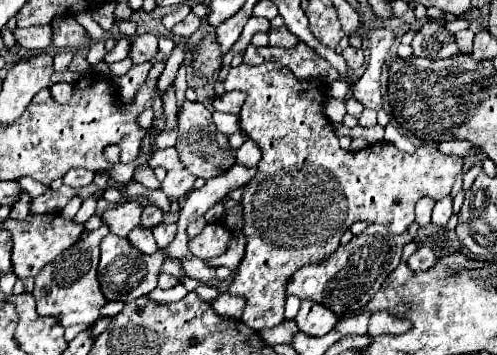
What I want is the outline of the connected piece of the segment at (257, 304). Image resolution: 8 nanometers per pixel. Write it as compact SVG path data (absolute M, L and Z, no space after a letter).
M241 64L229 70L223 88L227 92L239 90L247 94L239 112L241 132L253 140L263 154L257 164L257 174L243 186L239 204L243 206L243 234L247 244L245 256L229 284L231 296L245 298L241 322L257 332L263 328L273 328L285 320L283 308L289 278L307 264L327 260L339 248L343 232L347 232L353 222L367 220L369 224L385 226L391 234L403 234L415 218L413 208L417 200L423 196L433 200L445 198L463 170L463 158L445 156L437 148L419 148L413 154L407 154L391 142L377 142L359 152L343 150L333 124L323 112L329 84L321 82L321 78L299 80L289 68L279 64Z

